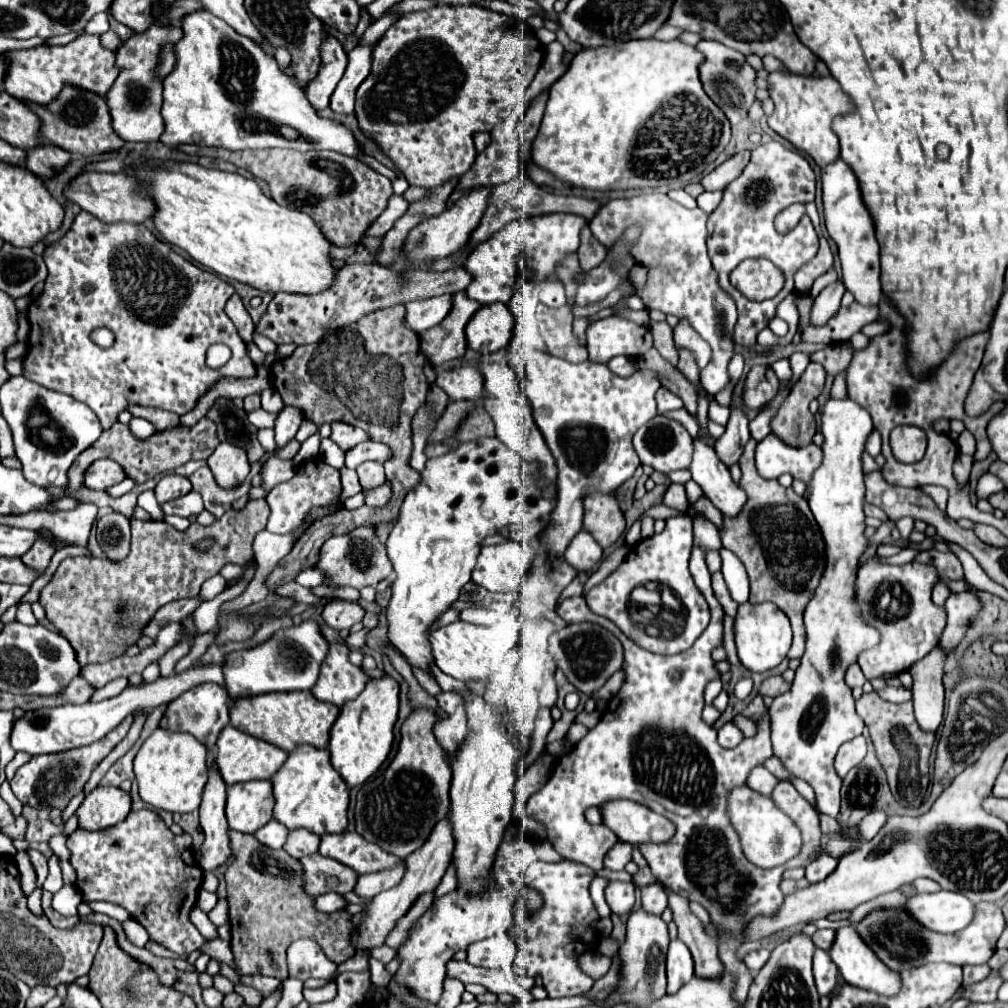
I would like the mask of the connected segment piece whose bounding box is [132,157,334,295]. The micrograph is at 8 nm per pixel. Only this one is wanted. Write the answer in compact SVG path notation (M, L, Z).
M146 157L136 159L132 173L138 179L138 191L148 195L154 203L154 215L150 219L162 239L184 249L194 261L210 271L268 293L286 291L310 295L330 287L334 267L330 265L328 241L318 225L302 211L282 207L274 199L268 199L254 179L220 169L206 169L198 163Z

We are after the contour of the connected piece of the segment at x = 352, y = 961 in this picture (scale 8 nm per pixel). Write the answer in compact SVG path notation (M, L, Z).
M354 955L354 957L350 957L350 959L348 959L348 961L342 963L342 964L340 964L340 965L338 965L338 973L336 973L336 977L334 977L334 979L332 979L332 981L335 981L336 978L337 978L337 976L340 975L340 973L343 973L344 971L370 971L370 965L368 965L368 957L370 957L370 955Z

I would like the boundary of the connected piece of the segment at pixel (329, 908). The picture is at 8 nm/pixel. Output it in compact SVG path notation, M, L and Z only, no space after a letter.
M330 891L330 893L326 893L326 895L320 895L320 897L314 899L314 907L316 907L318 911L324 911L324 913L340 911L344 905L346 905L344 897L338 895L338 893L334 893L334 891Z

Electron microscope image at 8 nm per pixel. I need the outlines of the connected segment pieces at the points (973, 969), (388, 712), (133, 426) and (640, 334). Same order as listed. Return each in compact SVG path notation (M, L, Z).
M982 963L982 965L966 965L964 967L964 985L972 985L984 977L988 977L990 973L990 967L988 963Z
M392 677L370 679L366 689L352 701L344 703L340 715L330 731L330 759L340 777L350 785L362 785L368 777L372 777L386 757L392 751L394 743L394 725L398 721L400 707L400 685Z
M134 417L134 419L130 421L130 431L132 431L138 439L146 439L146 437L150 437L152 433L156 433L156 427L154 427L150 421L142 419L142 417Z
M624 317L598 319L586 329L586 349L590 353L590 361L608 363L616 355L636 359L652 347L650 329Z

